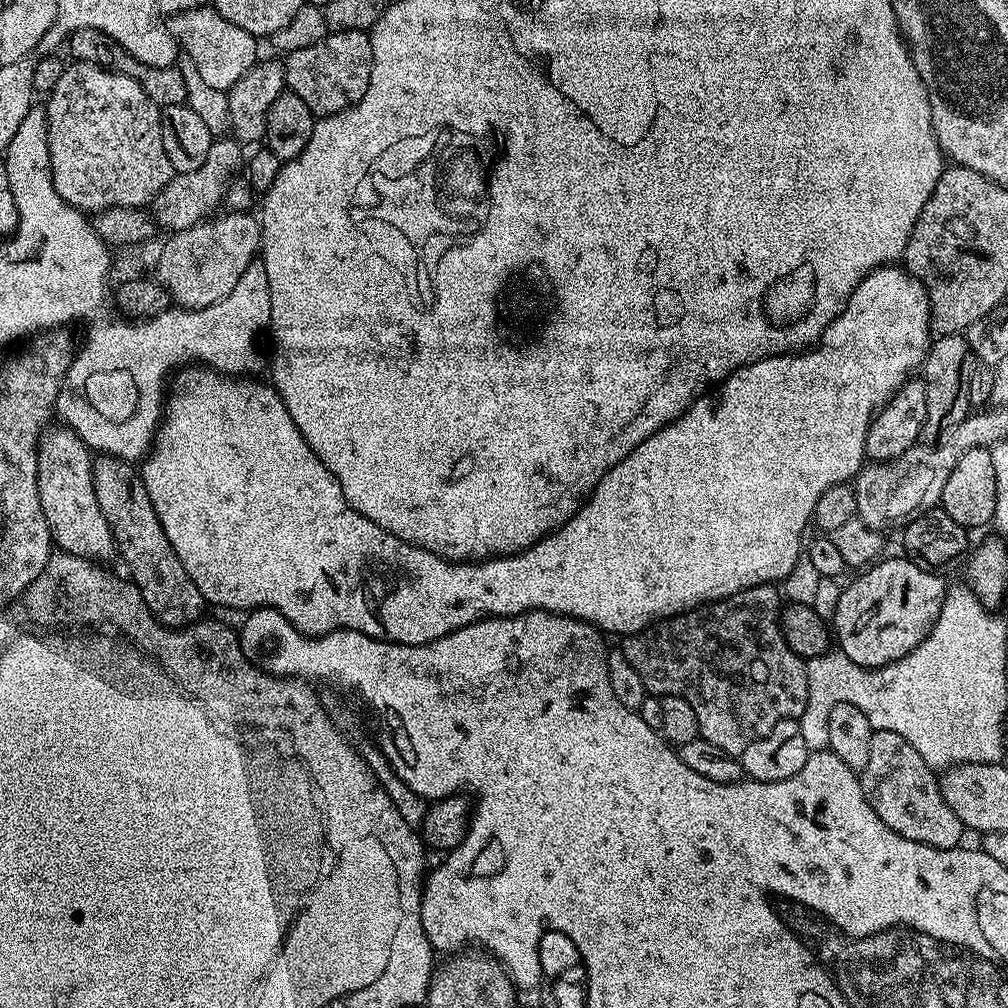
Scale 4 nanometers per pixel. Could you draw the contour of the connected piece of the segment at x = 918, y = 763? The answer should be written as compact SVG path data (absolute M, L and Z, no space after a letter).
M894 730L873 731L870 738L870 758L866 758L866 766L859 773L859 778L866 802L870 802L874 814L878 814L878 818L882 818L882 822L886 822L886 826L902 838L910 838L910 842L935 848L954 848L963 841L960 839L966 835L966 829L958 814L954 814L954 810L946 806L937 773L925 762L922 754L918 754L918 750L914 750L914 746L910 746L910 742L902 738L902 734L894 734Z

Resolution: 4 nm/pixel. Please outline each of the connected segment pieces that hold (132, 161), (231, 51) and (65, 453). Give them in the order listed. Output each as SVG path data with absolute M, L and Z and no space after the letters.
M78 60L65 67L62 78L58 78L58 86L54 86L47 100L52 184L70 206L85 214L107 208L144 208L172 181L170 158L166 158L162 146L160 108L134 78Z
M211 6L185 8L171 17L167 26L183 55L185 52L192 59L201 82L220 94L227 93L234 82L238 82L238 78L242 78L242 74L246 74L246 70L250 70L250 66L254 66L258 59L257 37L234 26L234 22L226 22L226 18L222 18L222 14L218 14Z
M67 426L49 427L40 437L36 450L36 481L38 498L42 502L42 514L46 514L52 543L61 552L81 556L83 560L108 562L117 555L102 509L98 507L98 494L94 494L92 481L93 453Z

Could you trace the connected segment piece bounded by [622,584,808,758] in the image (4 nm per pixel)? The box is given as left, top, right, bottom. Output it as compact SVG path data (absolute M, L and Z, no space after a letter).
M759 584L753 588L742 590L733 596L728 596L724 600L715 600L712 604L705 604L699 608L692 609L690 612L683 612L681 616L671 616L669 620L662 620L659 624L652 624L650 627L645 628L643 632L636 632L632 636L623 637L622 640L622 644L624 644L622 645L622 651L626 662L630 662L630 666L634 666L634 670L637 672L638 678L642 678L645 693L657 698L665 696L686 698L686 702L690 702L690 706L694 706L694 714L698 718L702 729L702 739L710 742L717 752L723 752L725 756L740 757L746 750L746 746L750 746L750 742L758 742L758 738L770 734L770 730L774 730L774 726L778 726L778 722L797 719L806 710L808 669L805 661L798 654L794 654L794 650L790 650L790 646L780 629L782 603L780 604L780 592L778 589L779 587L771 584Z

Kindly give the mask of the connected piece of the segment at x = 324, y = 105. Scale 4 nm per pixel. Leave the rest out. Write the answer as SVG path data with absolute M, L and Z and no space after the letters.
M367 31L335 32L324 36L314 46L306 46L302 50L294 50L283 57L284 83L287 91L298 94L306 106L317 117L332 116L335 112L344 112L351 108L366 94L370 86L370 70L372 69L372 37Z

